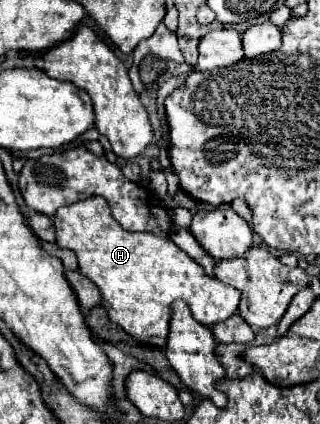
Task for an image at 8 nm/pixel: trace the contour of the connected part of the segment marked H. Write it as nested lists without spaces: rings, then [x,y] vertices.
[[[100,196],[58,208],[52,222],[56,244],[76,254],[78,272],[98,286],[108,318],[142,344],[164,348],[170,304],[174,300],[184,300],[194,320],[204,326],[214,326],[238,310],[240,292],[236,288],[208,276],[204,268],[172,240],[148,232],[134,234],[124,230],[112,218],[108,202]]]

